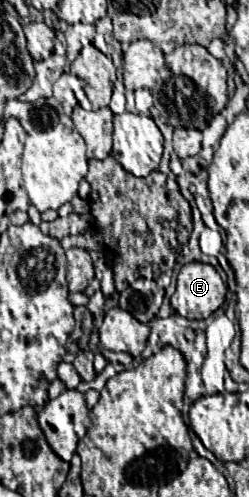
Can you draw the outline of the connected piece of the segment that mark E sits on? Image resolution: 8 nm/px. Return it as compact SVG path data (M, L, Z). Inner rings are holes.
M188 263L178 273L176 293L170 303L186 319L208 319L224 303L227 291L226 283L212 265Z

